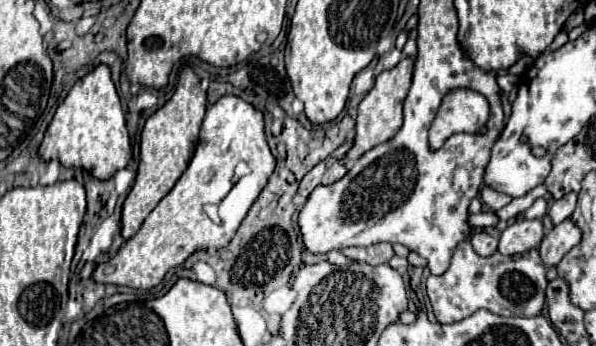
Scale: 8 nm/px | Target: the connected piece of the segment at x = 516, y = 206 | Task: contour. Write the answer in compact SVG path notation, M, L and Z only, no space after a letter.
M537 185L533 191L529 191L525 197L515 197L509 205L505 205L503 209L495 211L499 215L499 219L509 219L509 217L515 217L519 213L523 213L527 207L531 207L531 203L537 199L537 197L543 197L547 193L547 189L543 185Z

